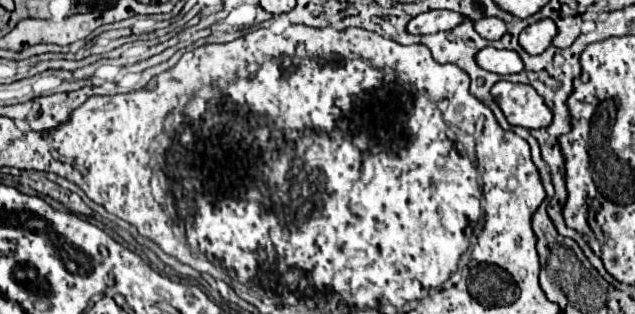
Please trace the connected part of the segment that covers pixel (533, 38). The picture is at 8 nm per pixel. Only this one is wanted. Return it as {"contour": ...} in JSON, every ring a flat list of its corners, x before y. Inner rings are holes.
{"contour":[[540,19,538,23,526,27,520,33,520,45,530,55,540,55,552,45,554,37,556,37,556,23,552,19]]}

